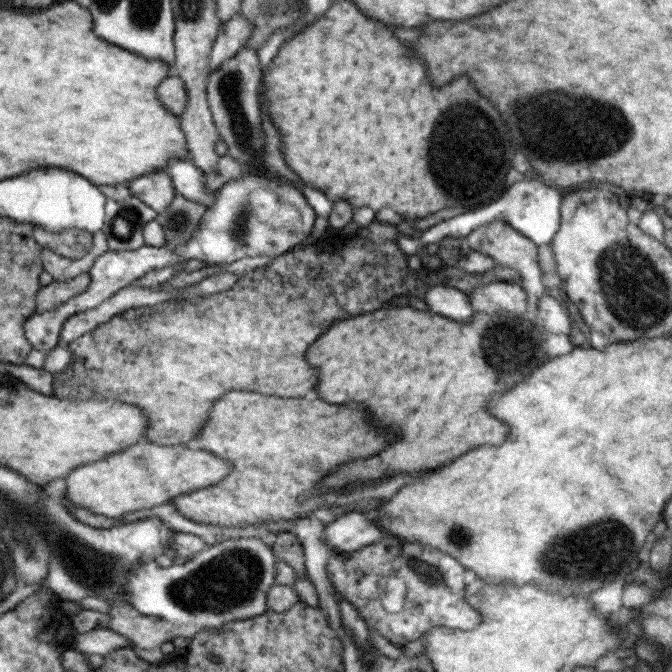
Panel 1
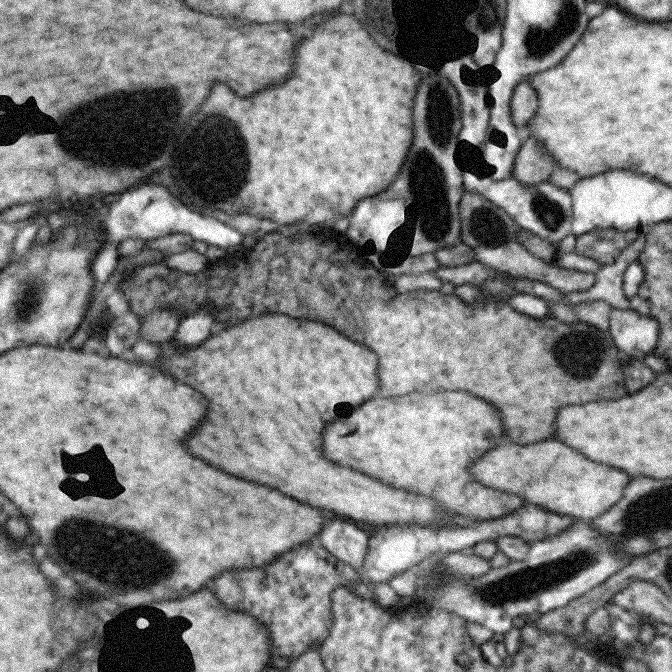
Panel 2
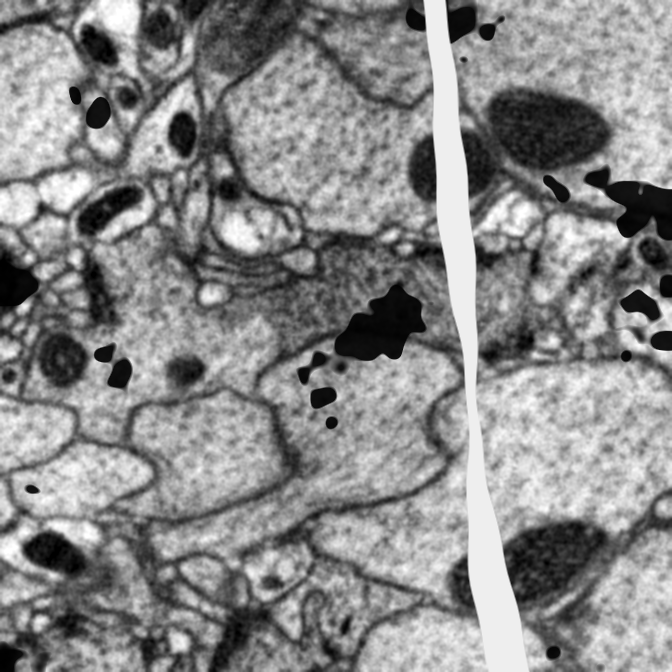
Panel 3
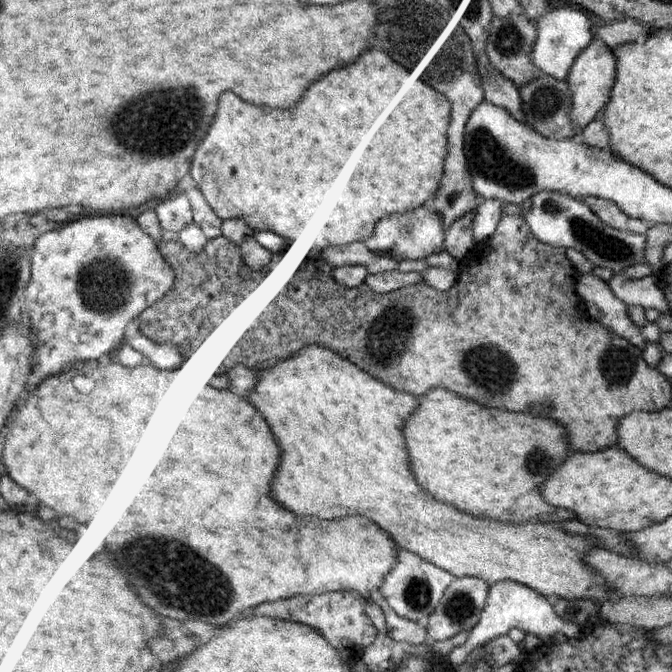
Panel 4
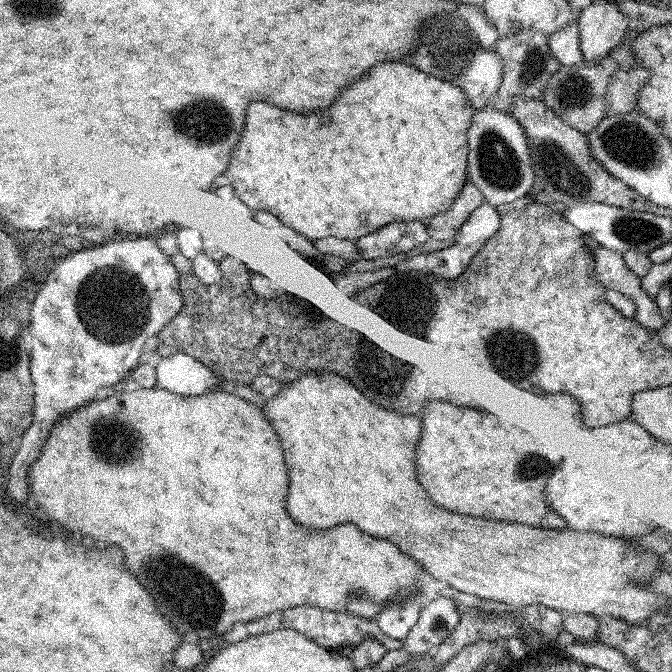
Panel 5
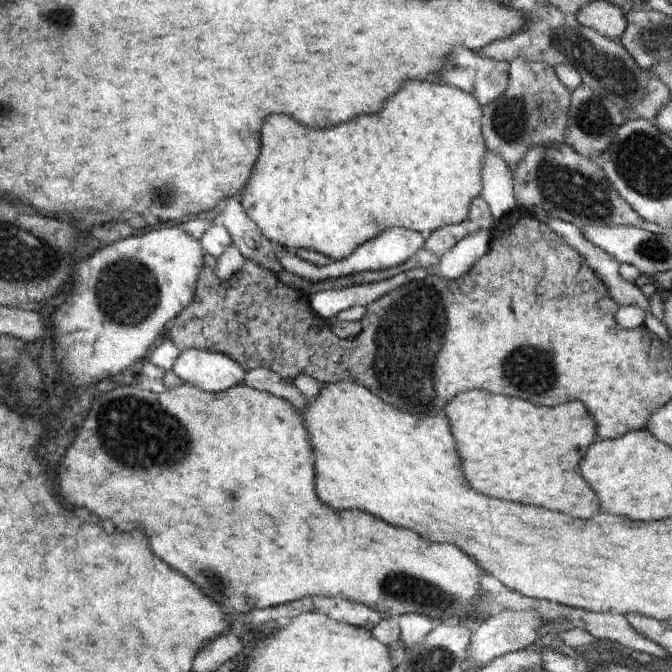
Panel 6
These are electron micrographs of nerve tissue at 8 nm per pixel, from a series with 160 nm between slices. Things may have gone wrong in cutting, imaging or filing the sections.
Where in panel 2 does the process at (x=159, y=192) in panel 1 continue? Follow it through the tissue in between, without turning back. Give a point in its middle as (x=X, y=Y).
(x=535, y=165)

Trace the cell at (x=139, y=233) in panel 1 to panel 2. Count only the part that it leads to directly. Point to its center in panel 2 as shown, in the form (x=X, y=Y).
(x=546, y=210)

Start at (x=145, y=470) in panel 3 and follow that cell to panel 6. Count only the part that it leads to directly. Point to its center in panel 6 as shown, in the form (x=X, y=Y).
(x=638, y=477)

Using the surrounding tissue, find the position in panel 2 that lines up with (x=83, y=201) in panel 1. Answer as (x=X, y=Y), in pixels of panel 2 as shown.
(x=588, y=201)

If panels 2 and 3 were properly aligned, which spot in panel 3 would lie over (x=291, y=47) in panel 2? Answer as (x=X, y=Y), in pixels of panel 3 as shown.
(x=371, y=48)

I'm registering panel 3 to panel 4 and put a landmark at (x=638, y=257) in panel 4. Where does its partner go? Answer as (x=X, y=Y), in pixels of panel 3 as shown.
(x=21, y=258)

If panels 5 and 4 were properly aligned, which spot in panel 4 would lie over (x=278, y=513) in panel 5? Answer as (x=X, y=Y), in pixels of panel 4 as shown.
(x=297, y=508)

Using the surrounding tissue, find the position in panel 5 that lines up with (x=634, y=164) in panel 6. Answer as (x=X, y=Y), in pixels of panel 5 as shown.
(x=644, y=148)

